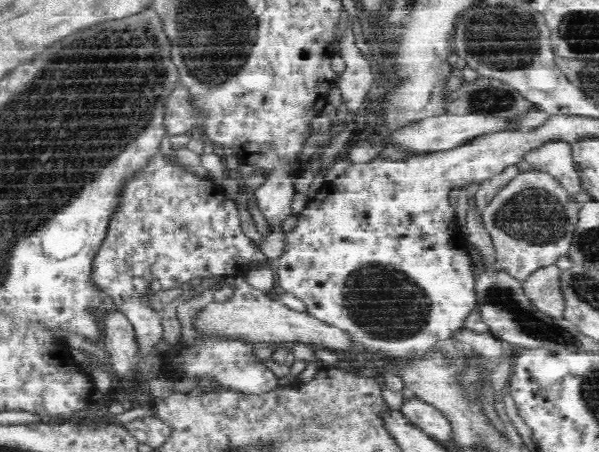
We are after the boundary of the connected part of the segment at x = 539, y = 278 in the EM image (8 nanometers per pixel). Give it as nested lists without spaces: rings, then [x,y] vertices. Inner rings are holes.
[[[555,265],[542,267],[524,280],[524,290],[537,309],[551,317],[561,318],[566,308],[565,294],[561,289],[561,270]]]

